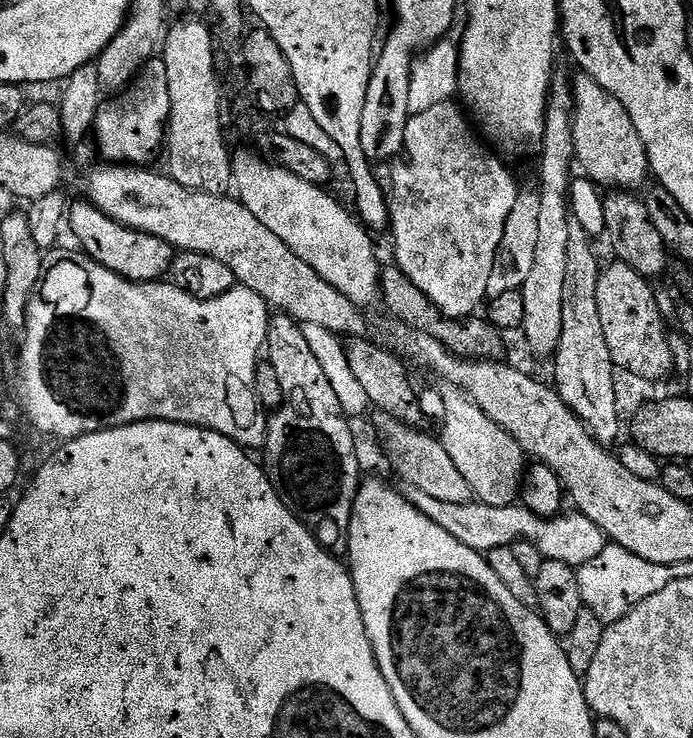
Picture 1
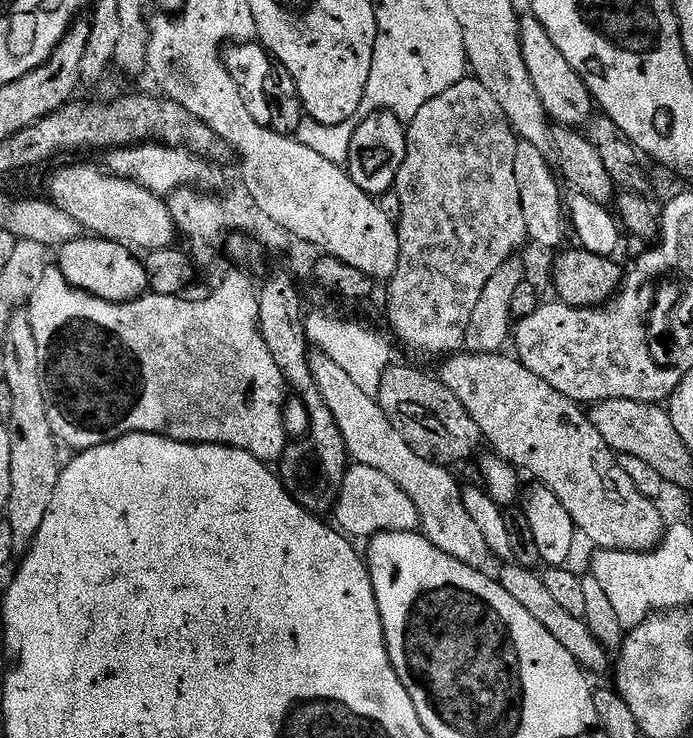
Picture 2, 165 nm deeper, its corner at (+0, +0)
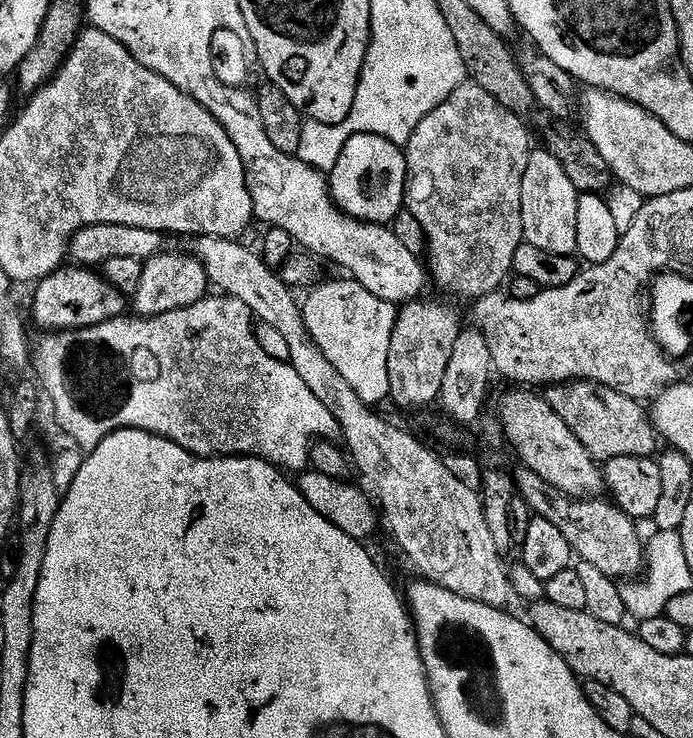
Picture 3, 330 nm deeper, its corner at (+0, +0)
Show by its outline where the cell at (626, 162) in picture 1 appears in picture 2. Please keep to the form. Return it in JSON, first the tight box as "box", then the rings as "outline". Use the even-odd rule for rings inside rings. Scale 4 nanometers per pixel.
{"box":[520,14,594,129],"outline":[[[528,14],[520,20],[520,41],[522,42],[522,58],[526,58],[526,66],[530,70],[530,78],[534,82],[534,90],[538,90],[538,96],[542,98],[542,104],[546,106],[549,117],[557,125],[566,128],[579,129],[587,125],[594,116],[594,101],[592,92],[582,82],[582,78],[558,54],[558,46],[550,42],[550,34],[537,22],[535,16]],[[593,108],[593,112],[592,112]],[[585,123],[585,124],[584,124]],[[584,124],[584,125],[580,125]]]}

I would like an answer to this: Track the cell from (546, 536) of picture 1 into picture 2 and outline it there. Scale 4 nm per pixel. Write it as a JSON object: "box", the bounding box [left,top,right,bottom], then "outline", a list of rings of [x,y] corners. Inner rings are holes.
{"box":[335,463,421,538],"outline":[[[357,463],[349,467],[340,484],[335,516],[339,531],[352,538],[371,538],[380,532],[415,532],[421,527],[418,506],[410,502],[410,494],[406,494],[406,490],[402,490],[398,482],[386,478],[386,474]]]}

